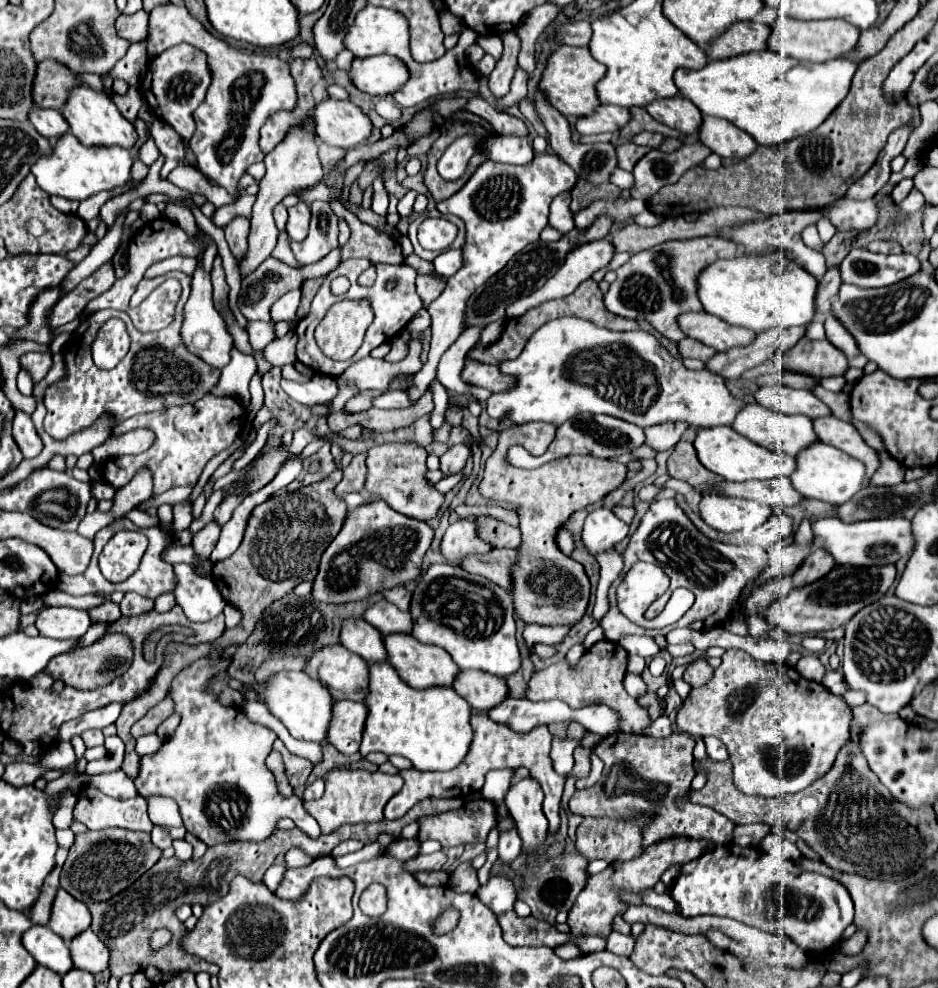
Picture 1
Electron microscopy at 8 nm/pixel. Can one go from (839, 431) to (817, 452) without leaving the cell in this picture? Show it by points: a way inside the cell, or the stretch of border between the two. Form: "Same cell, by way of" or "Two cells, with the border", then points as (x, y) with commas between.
Two cells, with the border (818, 440), (822, 440), (824, 443), (832, 445), (832, 447), (844, 451), (844, 453), (848, 453), (848, 455), (855, 457), (863, 464)

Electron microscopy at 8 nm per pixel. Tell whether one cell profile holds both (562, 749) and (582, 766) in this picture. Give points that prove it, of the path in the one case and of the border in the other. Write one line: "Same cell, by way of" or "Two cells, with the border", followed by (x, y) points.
Two cells, with the border (569, 777), (569, 774), (571, 773), (571, 770), (573, 769), (575, 763), (575, 760), (573, 758), (573, 752), (577, 747), (583, 746)

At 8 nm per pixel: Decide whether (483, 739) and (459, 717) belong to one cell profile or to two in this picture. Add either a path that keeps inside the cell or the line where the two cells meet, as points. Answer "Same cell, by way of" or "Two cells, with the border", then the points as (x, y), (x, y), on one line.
Two cells, with the border (413, 768), (420, 771), (444, 772), (457, 767), (464, 760), (466, 753), (469, 751), (469, 744), (473, 739), (470, 717), (474, 711)

